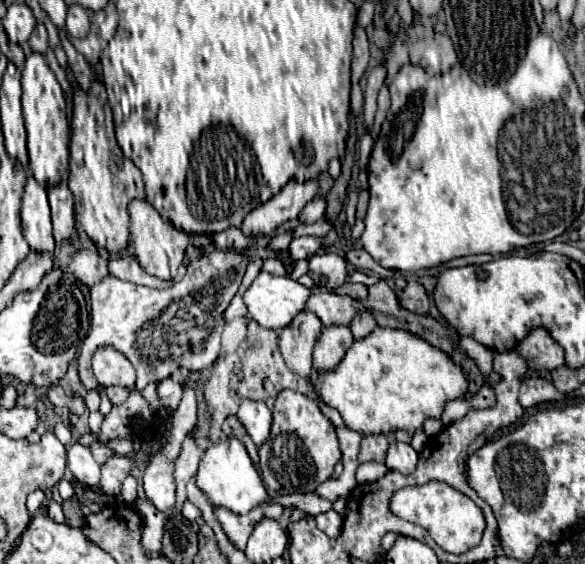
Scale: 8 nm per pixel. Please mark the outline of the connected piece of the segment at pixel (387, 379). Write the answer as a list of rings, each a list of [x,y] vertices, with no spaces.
[[[376,327],[368,337],[352,343],[344,359],[332,371],[312,377],[320,401],[336,409],[346,427],[362,433],[406,429],[410,435],[422,429],[424,419],[440,419],[444,403],[464,395],[468,383],[452,359],[428,341],[400,329]]]

